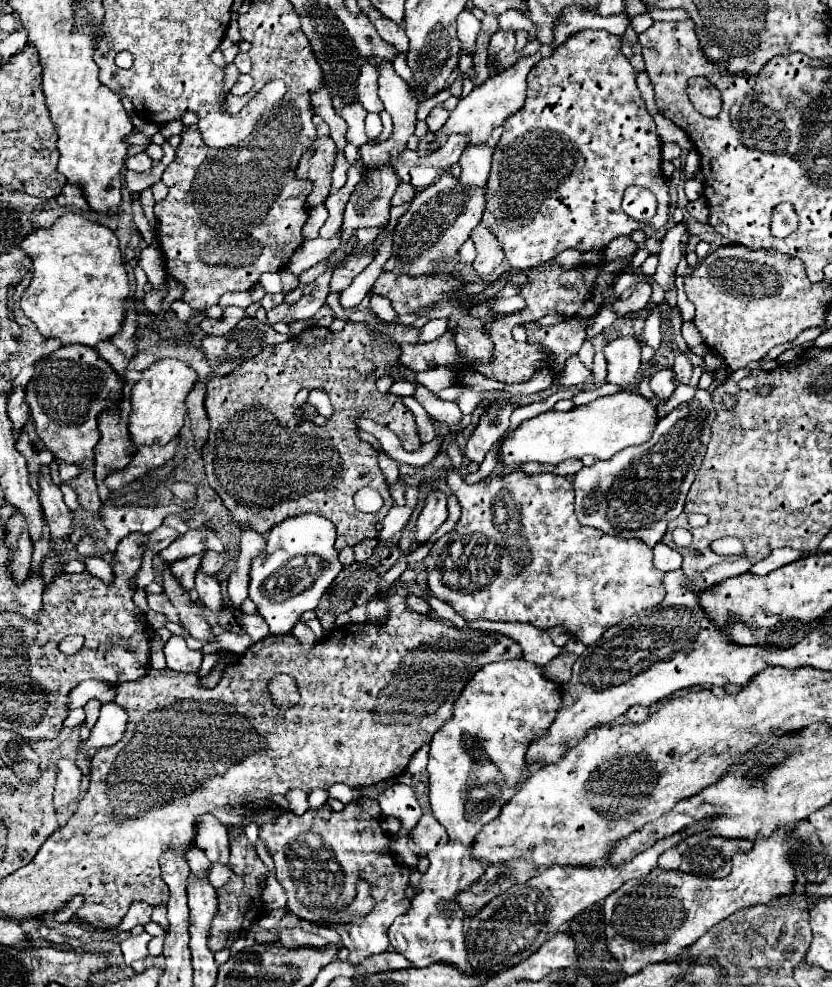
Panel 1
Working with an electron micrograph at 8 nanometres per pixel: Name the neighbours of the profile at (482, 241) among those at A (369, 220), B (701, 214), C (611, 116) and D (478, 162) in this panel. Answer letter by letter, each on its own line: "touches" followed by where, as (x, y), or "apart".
A: apart
B: apart
C: touches (496, 237)
D: apart

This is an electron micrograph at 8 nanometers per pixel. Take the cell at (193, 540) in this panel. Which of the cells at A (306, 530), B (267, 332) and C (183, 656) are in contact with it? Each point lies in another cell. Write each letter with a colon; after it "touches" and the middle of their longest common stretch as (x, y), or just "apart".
A: apart
B: apart
C: apart

